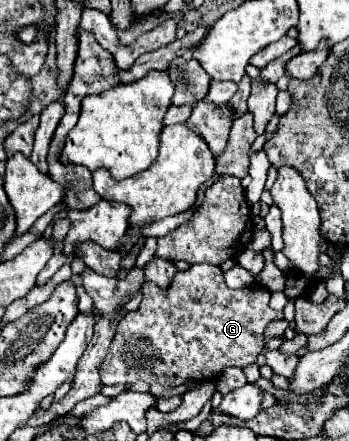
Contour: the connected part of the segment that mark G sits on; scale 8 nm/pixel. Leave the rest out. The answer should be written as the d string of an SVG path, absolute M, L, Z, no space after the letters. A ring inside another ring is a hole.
M192 265L186 271L178 271L166 291L160 291L154 283L144 283L140 307L122 317L108 357L100 365L102 383L130 385L136 379L144 379L146 383L158 381L166 387L174 387L176 383L184 383L184 379L214 381L226 367L246 367L256 363L264 345L264 327L282 317L278 311L268 307L268 301L270 291L264 287L246 287L230 293L220 267L216 265Z

